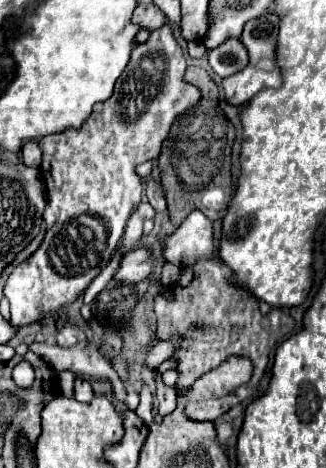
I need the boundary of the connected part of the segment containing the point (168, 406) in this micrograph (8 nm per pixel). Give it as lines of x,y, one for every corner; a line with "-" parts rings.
155,370
155,386
157,386
157,402
159,402
159,414
171,414
175,410
175,398
177,390
173,386
165,386
161,380
161,372

